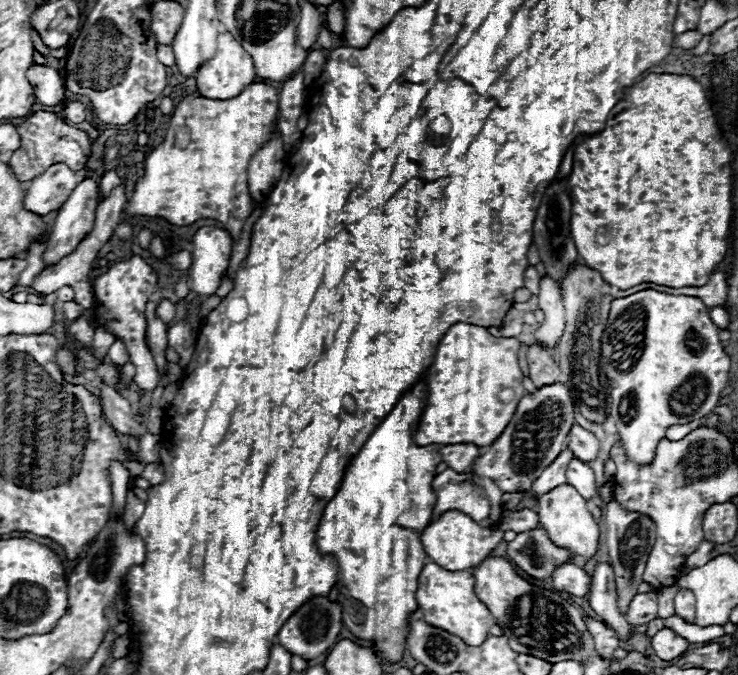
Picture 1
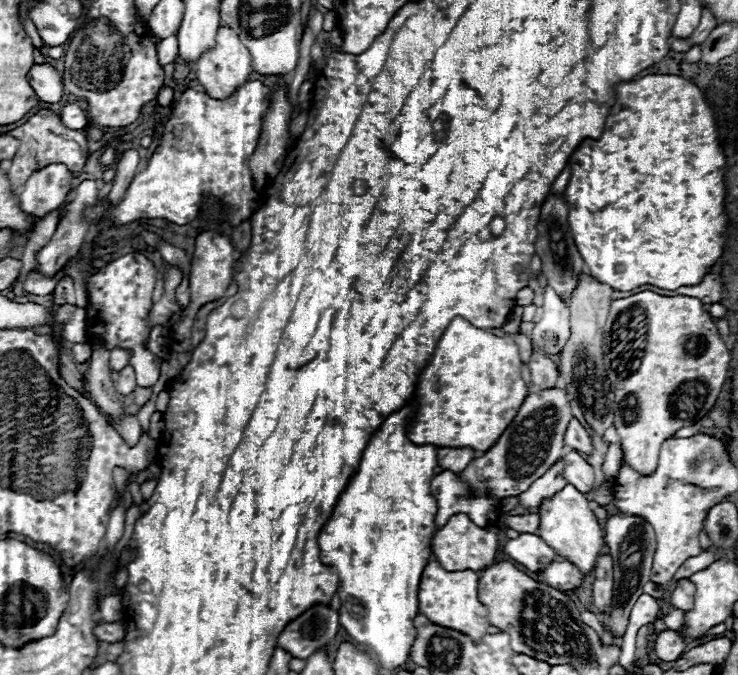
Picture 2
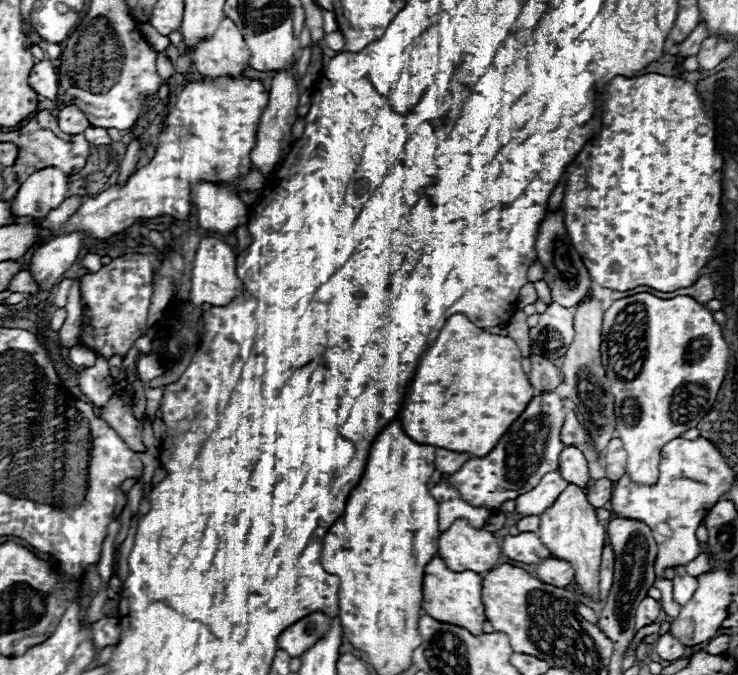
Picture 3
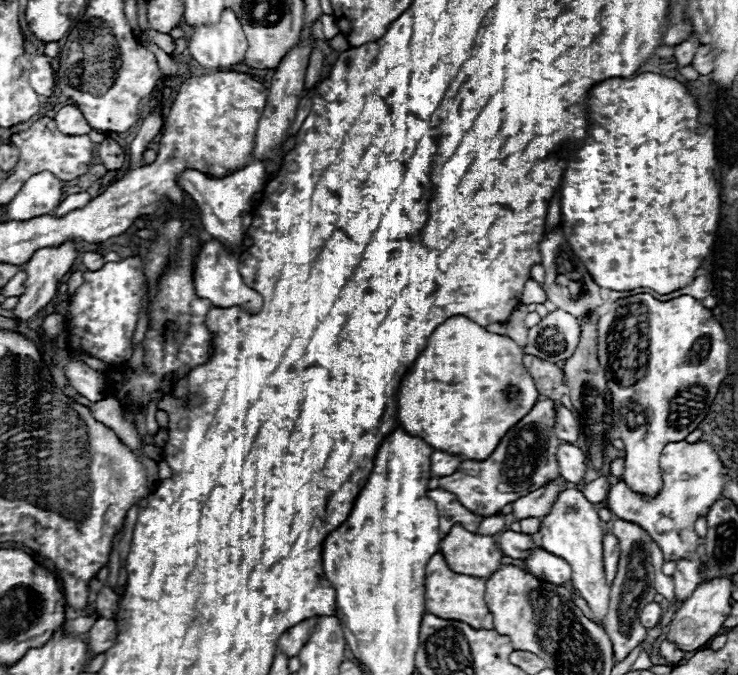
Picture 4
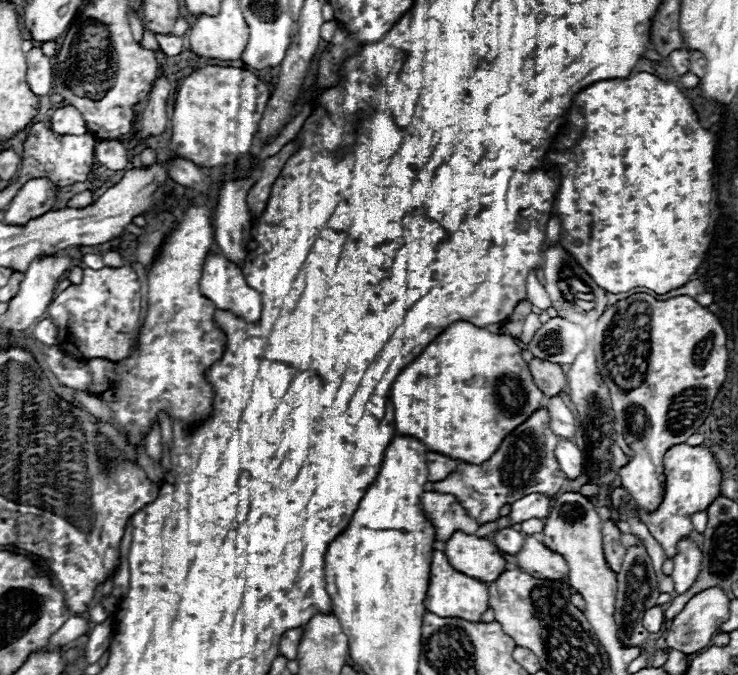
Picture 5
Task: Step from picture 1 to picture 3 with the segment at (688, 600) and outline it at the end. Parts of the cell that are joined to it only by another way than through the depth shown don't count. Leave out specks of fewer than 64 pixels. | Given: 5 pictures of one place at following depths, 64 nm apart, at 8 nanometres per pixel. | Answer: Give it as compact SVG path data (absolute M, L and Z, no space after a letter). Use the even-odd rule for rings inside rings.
M678 566L676 568L676 576L674 576L674 600L680 606L684 606L692 598L696 586L698 586L698 580L694 576L686 574L684 566Z

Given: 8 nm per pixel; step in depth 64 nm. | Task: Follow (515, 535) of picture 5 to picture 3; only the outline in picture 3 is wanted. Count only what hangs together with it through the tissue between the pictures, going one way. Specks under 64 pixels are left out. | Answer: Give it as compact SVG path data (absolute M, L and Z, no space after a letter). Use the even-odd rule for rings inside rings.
M520 532L516 536L506 534L502 540L502 554L524 564L538 564L542 558L552 556L534 532Z

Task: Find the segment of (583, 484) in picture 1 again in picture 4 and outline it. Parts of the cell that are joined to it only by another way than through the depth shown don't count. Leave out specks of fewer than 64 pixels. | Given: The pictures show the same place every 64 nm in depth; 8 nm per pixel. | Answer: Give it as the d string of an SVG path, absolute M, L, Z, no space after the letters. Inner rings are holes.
M562 442L558 446L558 466L560 466L560 474L566 482L570 484L578 484L584 478L586 472L586 456L584 452L568 442Z

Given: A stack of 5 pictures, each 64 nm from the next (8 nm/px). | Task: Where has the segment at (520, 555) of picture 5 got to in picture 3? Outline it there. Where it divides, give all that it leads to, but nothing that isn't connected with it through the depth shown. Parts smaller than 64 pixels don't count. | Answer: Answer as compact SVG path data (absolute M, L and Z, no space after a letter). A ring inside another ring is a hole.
M550 556L536 564L536 578L546 584L552 584L552 586L566 588L574 582L574 570L572 570L570 562Z

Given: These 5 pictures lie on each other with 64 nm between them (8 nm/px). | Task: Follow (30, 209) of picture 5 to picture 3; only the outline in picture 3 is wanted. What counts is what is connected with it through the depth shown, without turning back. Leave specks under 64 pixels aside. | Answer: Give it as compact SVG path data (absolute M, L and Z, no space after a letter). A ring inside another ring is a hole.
M44 168L34 172L10 202L14 216L44 218L50 210L66 200L68 178L58 168Z

